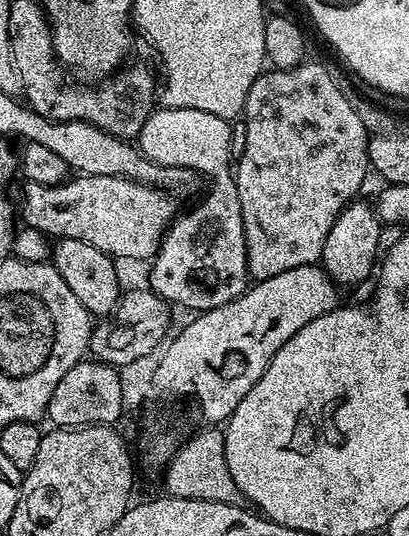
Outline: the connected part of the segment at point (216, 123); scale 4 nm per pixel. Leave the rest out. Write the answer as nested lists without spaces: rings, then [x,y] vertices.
[[[157,107],[149,115],[149,119],[145,119],[145,127],[141,127],[137,138],[139,150],[147,157],[158,158],[159,149],[179,149],[179,168],[192,169],[197,175],[203,176],[204,173],[211,177],[211,190],[208,191],[207,198],[196,209],[191,209],[188,213],[180,212],[176,216],[164,241],[159,245],[159,252],[150,262],[149,288],[175,307],[184,305],[187,309],[195,309],[191,311],[216,309],[237,300],[249,287],[245,227],[241,219],[241,198],[237,195],[231,156],[231,126],[232,122],[217,115],[209,115],[209,111],[193,111],[193,107]]]

